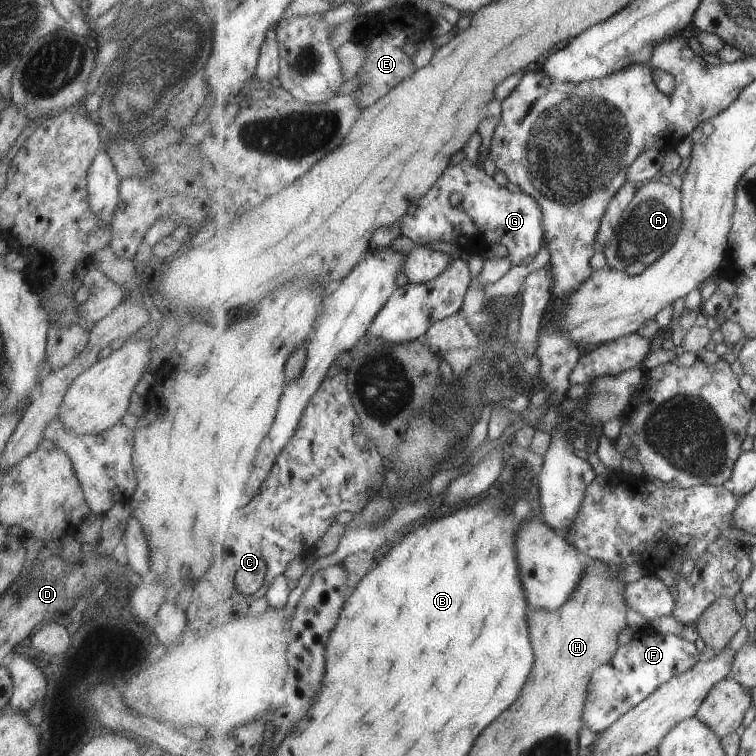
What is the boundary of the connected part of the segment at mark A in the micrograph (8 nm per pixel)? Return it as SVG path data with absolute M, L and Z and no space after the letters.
M651 180L637 189L637 194L621 216L617 230L617 244L607 250L607 268L623 270L634 262L643 262L648 267L675 242L682 227L683 193L681 188Z

